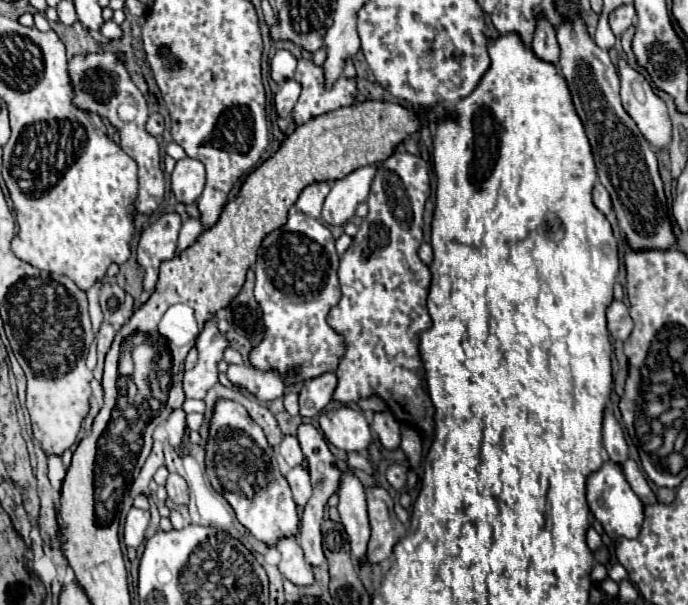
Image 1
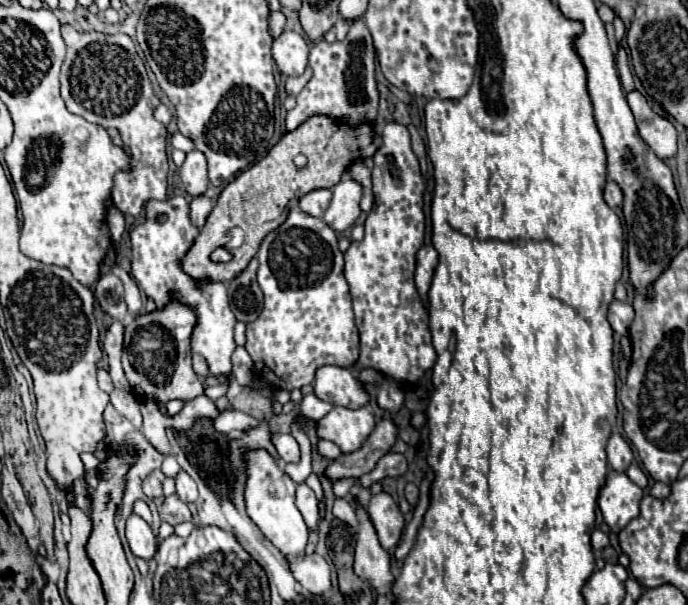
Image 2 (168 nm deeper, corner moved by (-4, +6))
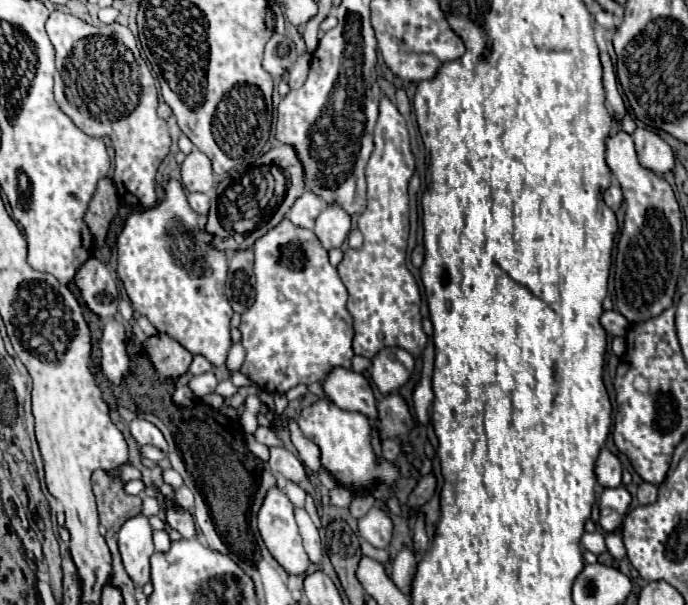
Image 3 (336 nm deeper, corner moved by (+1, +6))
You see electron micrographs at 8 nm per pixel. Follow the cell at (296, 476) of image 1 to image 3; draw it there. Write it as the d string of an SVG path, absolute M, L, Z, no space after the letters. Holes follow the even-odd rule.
M295 509L295 519L297 519L299 531L301 531L301 537L303 537L303 545L305 545L305 551L309 555L311 563L321 567L321 539L319 539L319 531L315 529L315 525L309 519L305 509Z

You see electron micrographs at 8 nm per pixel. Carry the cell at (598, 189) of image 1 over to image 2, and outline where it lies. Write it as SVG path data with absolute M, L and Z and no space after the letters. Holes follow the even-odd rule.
M612 179L606 181L606 187L604 187L604 201L606 201L612 209L622 205L622 191L620 191L620 187L618 187Z

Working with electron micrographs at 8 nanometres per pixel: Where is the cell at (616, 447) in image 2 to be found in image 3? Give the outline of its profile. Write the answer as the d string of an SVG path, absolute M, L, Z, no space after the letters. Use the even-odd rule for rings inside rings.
M601 449L599 457L595 461L595 479L597 479L597 485L601 485L603 489L607 489L607 487L613 489L613 487L621 485L621 463L607 449Z

